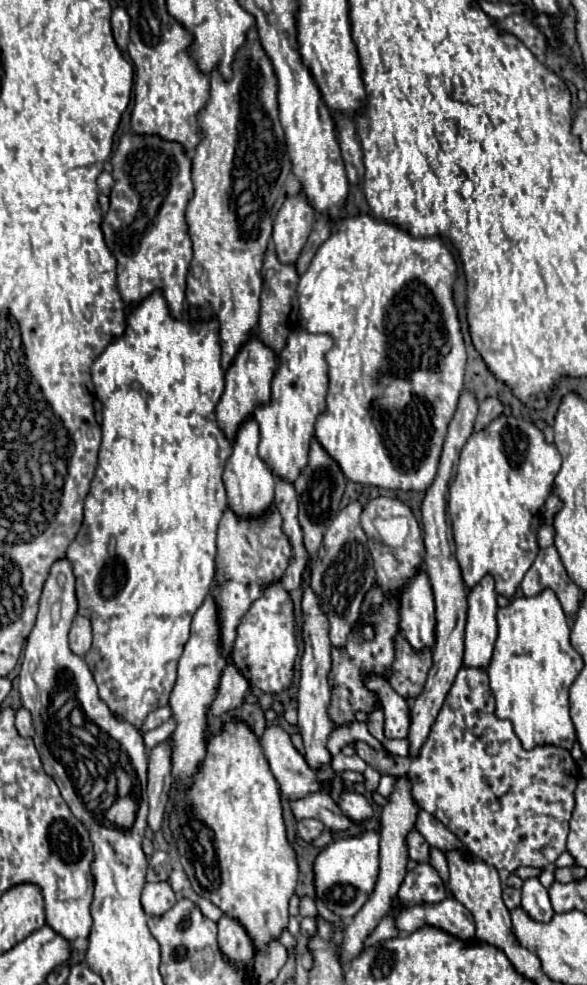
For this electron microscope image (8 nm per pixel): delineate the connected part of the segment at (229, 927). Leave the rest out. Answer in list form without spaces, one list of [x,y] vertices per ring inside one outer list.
[[[223,915],[217,921],[217,925],[219,925],[219,947],[223,955],[229,961],[237,963],[239,967],[247,967],[247,963],[253,961],[255,957],[255,947],[249,933],[245,933],[245,927],[229,915]]]

